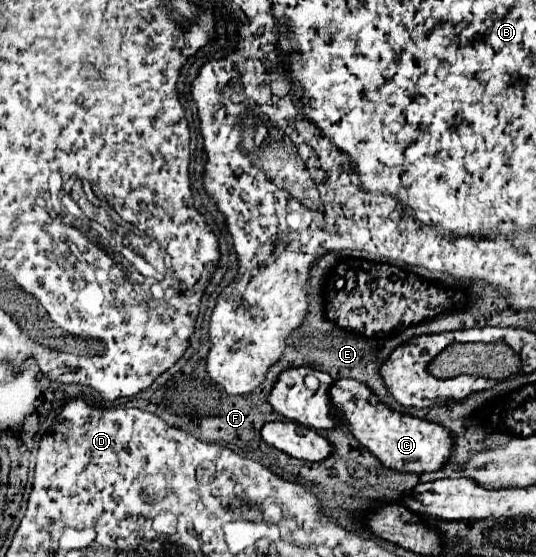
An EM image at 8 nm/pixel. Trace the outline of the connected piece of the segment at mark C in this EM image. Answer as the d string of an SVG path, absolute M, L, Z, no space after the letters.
M338 379L330 389L330 397L344 427L350 429L354 437L366 449L370 449L370 453L374 453L384 467L394 471L424 473L438 471L450 461L454 435L446 427L394 411L392 407L384 405L368 385L354 379Z

